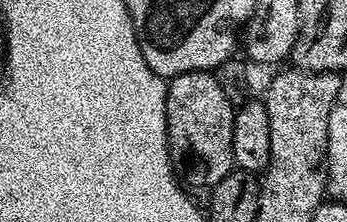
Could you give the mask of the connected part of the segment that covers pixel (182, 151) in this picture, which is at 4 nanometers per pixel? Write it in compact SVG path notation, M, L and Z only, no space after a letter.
M191 71L176 75L167 80L166 86L166 121L168 122L168 156L172 159L172 169L176 172L179 182L189 192L211 192L212 188L233 170L232 142L234 141L234 110L233 100L222 93L222 85L218 85L212 71Z

